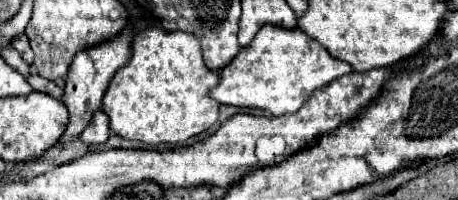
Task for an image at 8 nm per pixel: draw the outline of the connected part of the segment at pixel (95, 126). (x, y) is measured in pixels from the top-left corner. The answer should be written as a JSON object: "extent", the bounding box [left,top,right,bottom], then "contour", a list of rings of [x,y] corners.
{"extent":[81,110,111,144],"contour":[[[97,110],[93,114],[91,122],[81,132],[81,140],[85,144],[105,144],[109,134],[111,134],[111,130],[109,130],[109,118],[107,118],[107,114],[103,110]]]}

